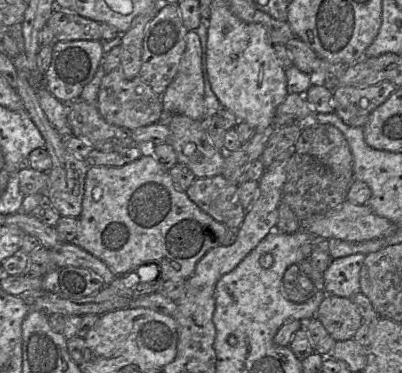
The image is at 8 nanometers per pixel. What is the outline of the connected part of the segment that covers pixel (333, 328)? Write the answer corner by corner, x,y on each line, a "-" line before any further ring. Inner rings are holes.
334,295
325,296
315,317
335,342
353,339
363,322
355,304
349,298

